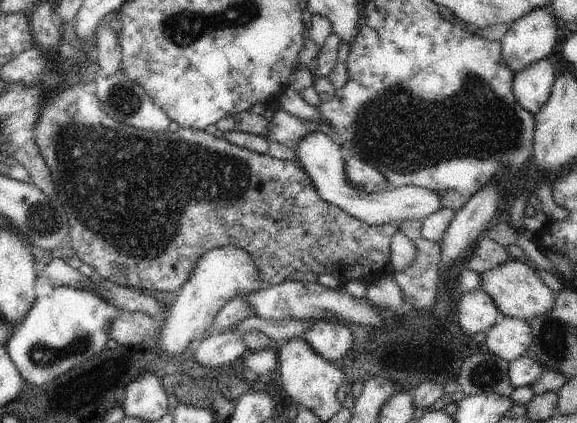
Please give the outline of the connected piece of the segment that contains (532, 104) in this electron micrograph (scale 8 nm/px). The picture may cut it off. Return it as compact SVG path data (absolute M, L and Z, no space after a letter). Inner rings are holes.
M544 57L514 74L514 96L523 109L534 115L545 105L555 81L555 71L555 65Z

